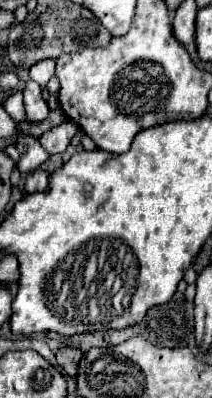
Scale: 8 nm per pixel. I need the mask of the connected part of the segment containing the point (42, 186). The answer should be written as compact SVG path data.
M34 170L34 172L30 172L28 176L26 176L26 190L30 192L30 194L34 194L34 192L44 192L46 188L48 188L48 172L44 172L44 170Z

